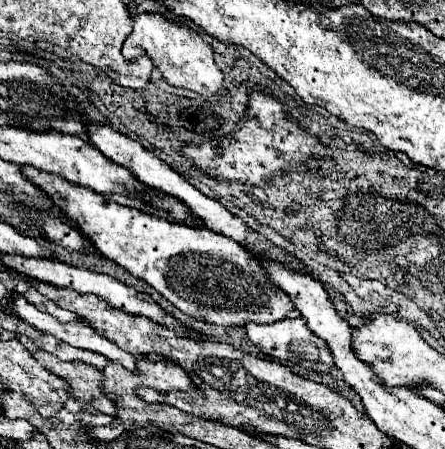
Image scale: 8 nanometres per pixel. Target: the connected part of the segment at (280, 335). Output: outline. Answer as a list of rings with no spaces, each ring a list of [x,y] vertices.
[[[296,317],[296,319],[284,319],[284,321],[278,321],[278,323],[272,323],[272,325],[256,325],[256,323],[250,323],[246,325],[246,333],[248,333],[248,339],[266,355],[270,355],[272,359],[280,361],[280,363],[288,363],[288,365],[300,365],[300,367],[306,367],[310,371],[316,371],[320,375],[324,373],[332,373],[334,375],[334,383],[336,383],[336,363],[334,363],[334,357],[332,357],[332,351],[328,347],[328,343],[324,339],[320,339],[316,333],[312,333],[308,329],[308,323],[306,319],[302,317]]]

